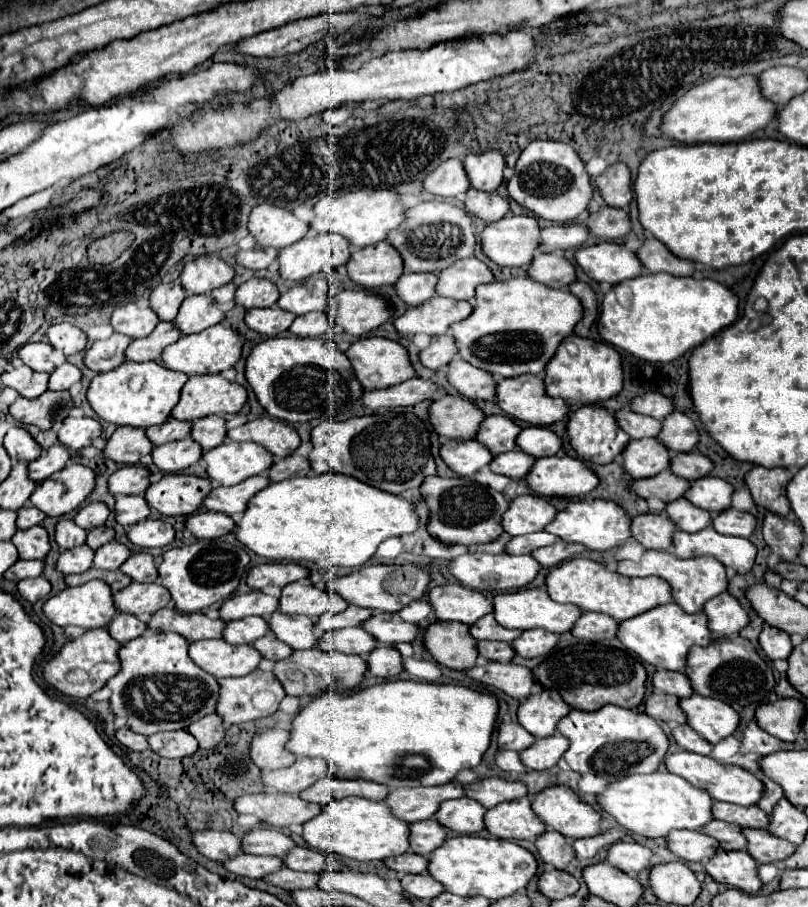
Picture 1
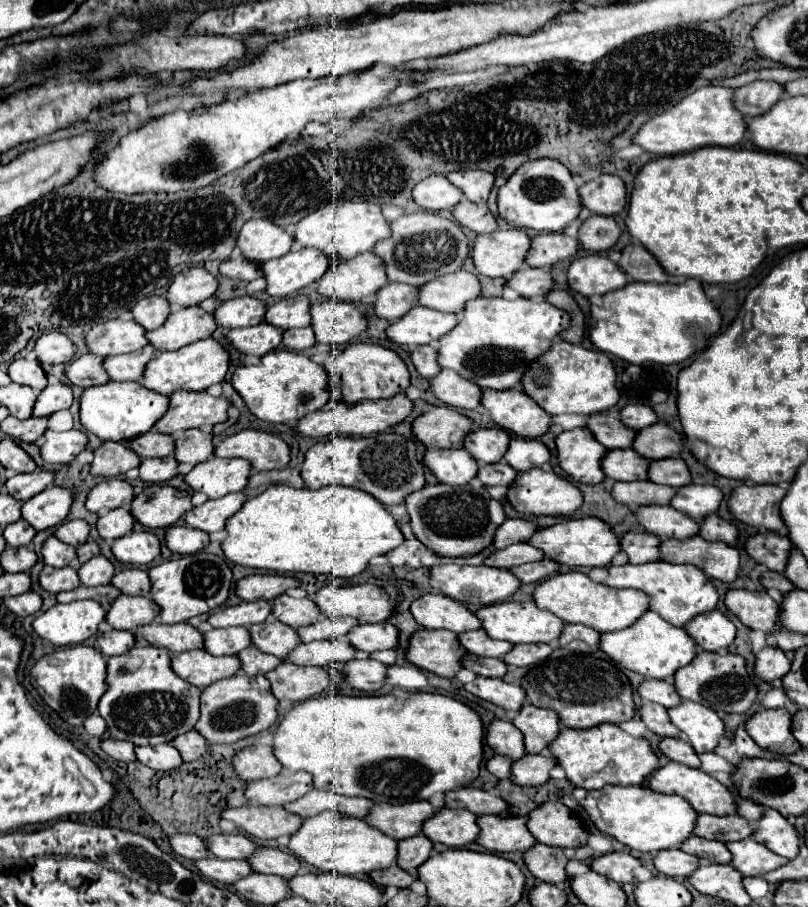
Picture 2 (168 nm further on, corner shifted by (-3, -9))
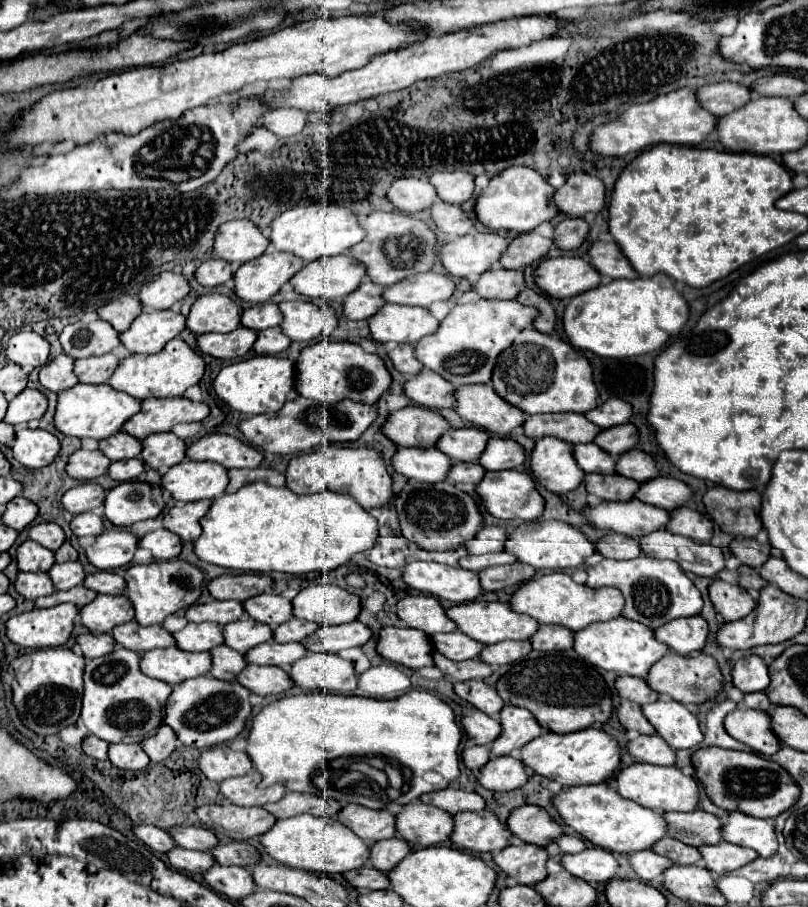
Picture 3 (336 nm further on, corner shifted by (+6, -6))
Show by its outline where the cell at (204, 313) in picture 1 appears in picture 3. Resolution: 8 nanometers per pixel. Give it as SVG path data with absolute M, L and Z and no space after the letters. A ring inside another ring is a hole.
M145 311L141 313L127 331L119 333L123 347L129 353L159 353L167 341L179 337L185 329L185 317L181 313L167 311Z

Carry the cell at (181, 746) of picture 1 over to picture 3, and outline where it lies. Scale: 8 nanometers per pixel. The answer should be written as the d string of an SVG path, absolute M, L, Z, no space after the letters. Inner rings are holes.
M117 743L117 745L109 745L109 761L119 767L119 769L129 769L129 771L139 771L145 769L149 763L149 757L145 755L145 751L139 747L139 743Z

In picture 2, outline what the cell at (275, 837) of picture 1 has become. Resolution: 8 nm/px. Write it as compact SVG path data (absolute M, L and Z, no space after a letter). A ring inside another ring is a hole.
M244 834L210 836L210 838L206 838L206 844L216 858L224 858L224 860L232 860L232 858L246 860L246 856L256 852L256 848L262 848L258 842L250 840Z

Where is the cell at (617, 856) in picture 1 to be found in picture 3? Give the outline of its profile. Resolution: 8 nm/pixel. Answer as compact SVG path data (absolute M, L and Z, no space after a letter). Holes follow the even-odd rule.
M589 847L575 855L563 855L561 865L565 871L587 883L605 883L617 873L615 857L601 847Z

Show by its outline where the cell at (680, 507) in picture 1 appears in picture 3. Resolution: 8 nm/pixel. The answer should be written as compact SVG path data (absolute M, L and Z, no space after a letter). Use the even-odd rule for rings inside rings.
M631 499L625 503L601 501L597 507L587 505L583 509L583 515L597 529L607 529L607 531L621 533L621 535L627 535L633 539L659 531L669 521L667 511L655 509L637 499Z

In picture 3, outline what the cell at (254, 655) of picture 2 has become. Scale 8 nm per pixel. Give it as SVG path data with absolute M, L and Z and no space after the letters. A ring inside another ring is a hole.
M219 645L209 651L213 665L209 669L209 675L221 681L235 681L235 677L247 667L245 657L237 653L235 649L229 649L225 645Z

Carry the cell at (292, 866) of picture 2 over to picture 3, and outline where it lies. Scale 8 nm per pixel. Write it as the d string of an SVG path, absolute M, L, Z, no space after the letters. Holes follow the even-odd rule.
M231 841L231 843L219 843L215 849L211 849L211 857L219 865L253 865L259 863L259 853L255 847L243 841Z

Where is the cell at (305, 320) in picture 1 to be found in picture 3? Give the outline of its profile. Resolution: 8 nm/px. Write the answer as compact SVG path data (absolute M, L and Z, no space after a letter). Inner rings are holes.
M271 327L257 333L257 341L253 343L251 351L255 355L277 355L277 353L283 353L289 347L289 343L291 339L283 335L279 327Z

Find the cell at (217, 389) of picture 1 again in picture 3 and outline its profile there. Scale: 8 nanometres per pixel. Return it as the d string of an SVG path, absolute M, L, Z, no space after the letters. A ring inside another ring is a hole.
M183 397L147 399L141 401L141 411L123 423L123 431L137 439L143 439L153 433L171 431L177 423L203 421L207 415L209 407L205 403L195 403Z

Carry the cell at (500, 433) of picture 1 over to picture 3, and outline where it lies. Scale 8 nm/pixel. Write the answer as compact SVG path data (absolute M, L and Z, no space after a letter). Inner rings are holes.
M463 427L463 429L449 429L445 437L439 437L435 447L451 461L477 461L487 445L489 433L477 427Z

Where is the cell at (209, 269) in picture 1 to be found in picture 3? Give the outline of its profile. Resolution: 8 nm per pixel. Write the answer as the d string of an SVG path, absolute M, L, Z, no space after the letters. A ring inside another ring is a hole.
M159 273L151 281L143 283L139 291L139 301L143 309L169 309L175 301L189 293L189 283L183 275Z

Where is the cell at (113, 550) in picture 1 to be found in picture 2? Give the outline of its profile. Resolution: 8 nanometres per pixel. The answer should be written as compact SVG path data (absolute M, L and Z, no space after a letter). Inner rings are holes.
M96 556L92 560L88 560L86 564L82 564L78 568L80 572L80 580L84 586L102 586L102 584L110 584L112 576L116 574L114 564L106 558L106 556Z

